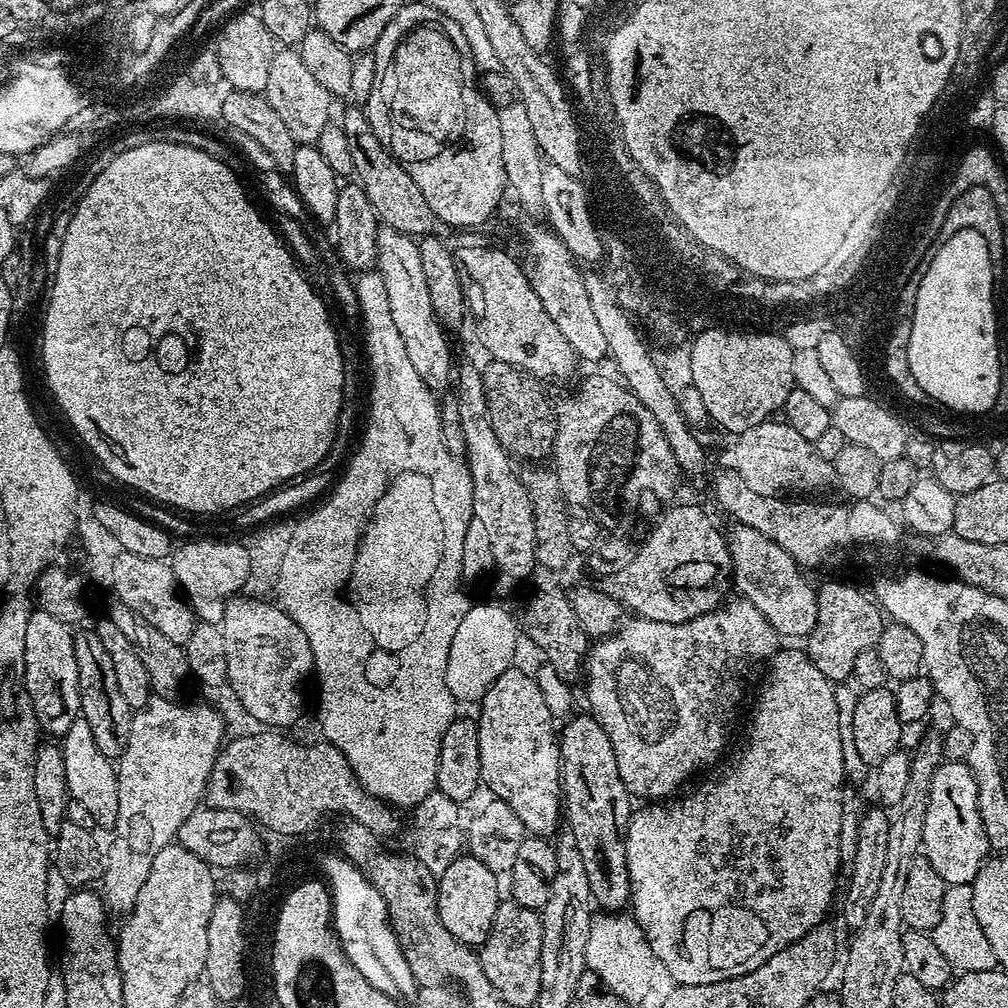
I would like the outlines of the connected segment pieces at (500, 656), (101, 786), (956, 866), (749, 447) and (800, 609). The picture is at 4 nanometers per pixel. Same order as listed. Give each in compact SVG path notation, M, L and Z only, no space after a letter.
M476 604L469 607L466 618L458 625L454 642L450 642L450 654L446 658L446 686L457 705L479 705L486 690L508 668L513 667L516 656L518 620L500 604Z
M78 718L66 730L60 744L62 758L66 766L66 786L68 796L77 800L85 810L90 810L90 818L98 829L111 830L118 816L118 782L116 781L116 764L98 746L94 746L94 736L90 726L82 718Z
M945 760L938 766L930 786L930 806L926 806L926 826L922 830L923 859L938 870L945 885L971 884L990 856L988 835L980 817L978 782L972 767L962 760Z
M767 420L756 427L751 427L739 433L736 437L736 444L732 450L732 466L742 477L742 482L753 491L765 496L780 496L788 494L788 491L810 492L812 490L824 490L836 484L835 465L828 462L818 454L815 443L802 437L798 430L784 420Z
M735 525L733 531L728 534L728 549L730 550L732 562L733 587L737 593L745 600L757 606L762 616L774 626L777 635L787 638L804 638L812 632L817 624L817 589L808 582L804 576L805 571L801 568L790 554L786 553L776 542L766 538L758 530L751 529L744 525Z

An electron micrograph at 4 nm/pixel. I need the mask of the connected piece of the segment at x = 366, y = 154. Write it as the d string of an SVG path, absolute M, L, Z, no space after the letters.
M352 106L344 112L344 117L338 120L340 129L346 134L346 143L350 150L350 159L354 162L354 176L366 198L370 198L370 206L374 206L381 225L388 225L396 232L408 237L423 238L441 235L445 231L445 224L430 210L426 198L418 190L414 178L406 174L406 170L394 159L388 151L385 141L374 134L370 126L365 109Z

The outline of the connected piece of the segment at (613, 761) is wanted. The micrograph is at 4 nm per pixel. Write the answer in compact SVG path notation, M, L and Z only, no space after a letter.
M576 714L564 725L565 728L561 727L558 732L562 812L567 826L574 832L575 841L578 842L578 851L582 854L583 865L586 866L595 907L605 913L619 913L629 907L632 899L632 887L628 881L626 866L626 834L634 811L634 797L626 790L622 774L618 774L618 758L614 758L614 746L595 716Z

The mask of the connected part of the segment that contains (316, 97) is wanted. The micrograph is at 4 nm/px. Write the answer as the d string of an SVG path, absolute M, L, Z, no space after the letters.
M292 48L279 49L271 60L269 77L266 78L263 97L274 106L278 118L282 118L286 130L296 139L297 145L315 145L318 134L330 122L328 116L332 112L334 98L326 90L326 86L319 85L315 78L311 77L310 70L303 65L299 51Z

